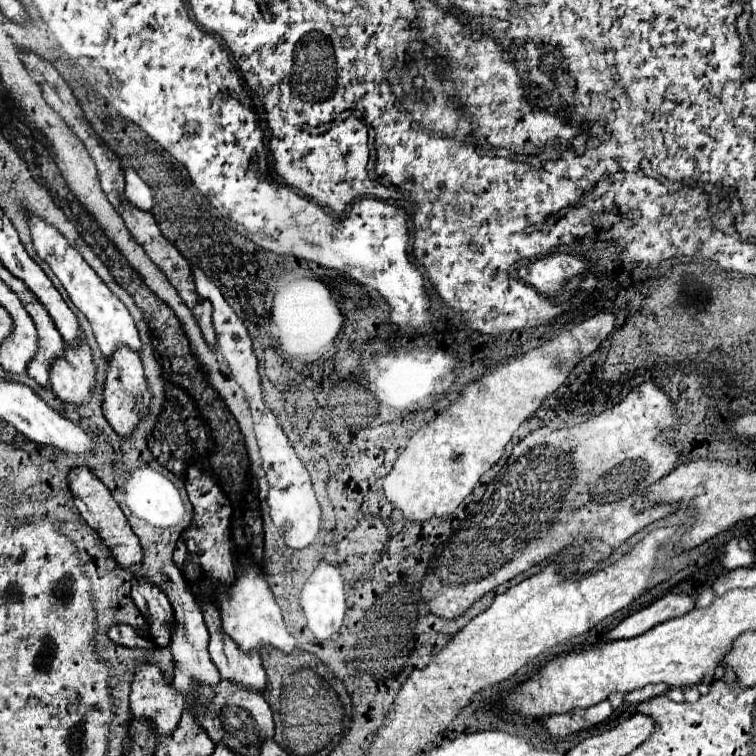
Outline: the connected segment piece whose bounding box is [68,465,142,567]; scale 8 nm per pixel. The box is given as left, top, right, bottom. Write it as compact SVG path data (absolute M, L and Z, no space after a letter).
M84 465L70 469L68 483L70 483L70 491L74 495L74 505L78 507L80 515L86 519L86 523L94 531L98 531L102 535L102 539L110 547L114 559L120 561L120 567L132 567L132 565L140 563L142 561L142 547L138 543L138 537L132 533L132 529L128 525L128 519L124 517L122 509L114 501L114 497L108 491L108 487L88 467L84 467Z

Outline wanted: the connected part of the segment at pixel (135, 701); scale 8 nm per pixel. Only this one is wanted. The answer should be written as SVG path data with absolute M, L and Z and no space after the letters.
M140 663L136 667L134 683L132 683L132 693L130 693L130 711L134 717L148 717L154 723L154 733L156 737L168 735L176 729L182 709L186 707L186 695L178 693L172 685L172 681L166 681L162 669L154 663Z

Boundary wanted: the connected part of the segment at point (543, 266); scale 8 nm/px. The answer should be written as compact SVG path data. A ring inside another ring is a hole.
M550 255L538 259L518 271L520 279L534 285L540 293L548 297L556 297L564 283L576 275L588 271L588 263L570 255Z

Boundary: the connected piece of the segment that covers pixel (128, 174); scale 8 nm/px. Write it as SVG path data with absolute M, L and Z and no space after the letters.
M122 167L124 179L126 179L126 199L134 203L138 209L152 209L152 189L136 175L132 167Z

